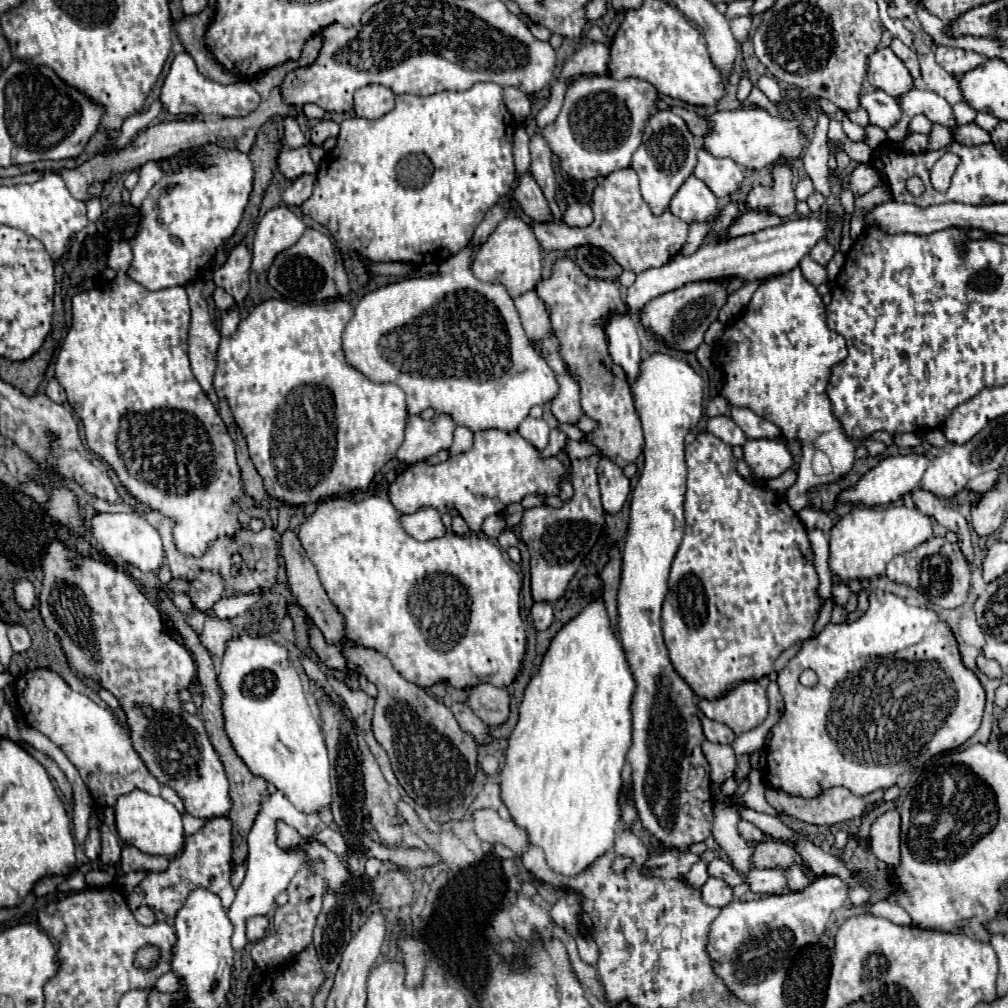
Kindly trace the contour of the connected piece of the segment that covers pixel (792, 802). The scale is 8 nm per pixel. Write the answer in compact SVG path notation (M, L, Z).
M768 787L766 789L766 799L782 815L796 817L796 819L800 819L804 823L814 823L814 825L836 825L836 823L844 823L844 821L852 821L856 817L862 817L868 809L872 809L876 805L876 801L880 799L880 791L864 795L864 797L858 797L858 795L852 795L846 787L830 787L830 789L822 791L822 793L818 793L816 797L804 799L804 797L788 795L788 793L780 791L780 789Z

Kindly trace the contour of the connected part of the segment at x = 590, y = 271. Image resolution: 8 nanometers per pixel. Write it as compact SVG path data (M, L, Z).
M582 245L576 249L576 263L588 277L618 279L622 273L622 267L612 259L612 255L592 245Z

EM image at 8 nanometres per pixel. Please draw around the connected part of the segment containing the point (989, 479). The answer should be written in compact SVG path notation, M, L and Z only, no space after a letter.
M988 471L988 473L982 473L982 475L978 475L976 479L972 479L972 481L968 483L968 489L976 491L976 493L984 493L984 491L996 487L998 479L1000 479L1000 471Z

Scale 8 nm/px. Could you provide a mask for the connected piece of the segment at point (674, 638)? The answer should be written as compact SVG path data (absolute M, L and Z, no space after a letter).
M700 433L692 445L686 445L686 467L688 467L688 491L686 491L686 501L684 501L684 515L686 515L686 531L684 539L678 547L678 553L672 561L672 571L668 579L668 595L662 605L662 633L666 637L666 647L670 651L670 661L678 675L692 687L692 691L702 697L702 699L720 699L726 691L730 691L734 685L740 681L758 681L760 677L768 675L774 669L774 661L792 645L798 641L806 641L814 625L818 621L818 609L822 607L822 599L818 595L818 573L814 567L814 553L808 541L808 533L796 511L788 505L788 501L782 495L776 495L770 489L764 489L760 485L754 485L746 481L738 471L736 471L736 457L732 455L732 447L712 433Z

